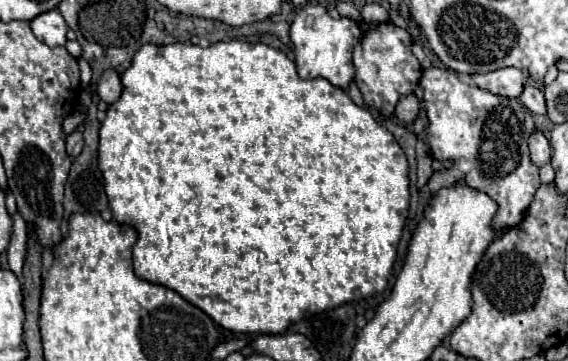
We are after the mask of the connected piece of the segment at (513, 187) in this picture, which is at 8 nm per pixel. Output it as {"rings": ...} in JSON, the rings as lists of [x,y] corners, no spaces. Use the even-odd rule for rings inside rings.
{"rings":[[[448,68],[424,70],[420,84],[424,86],[424,104],[430,120],[426,132],[430,152],[436,160],[454,160],[450,170],[432,174],[430,190],[436,192],[464,178],[472,188],[486,192],[498,202],[494,228],[518,226],[540,186],[538,168],[528,156],[528,138],[536,128],[532,112],[518,98],[504,98],[460,82],[456,72]]]}

